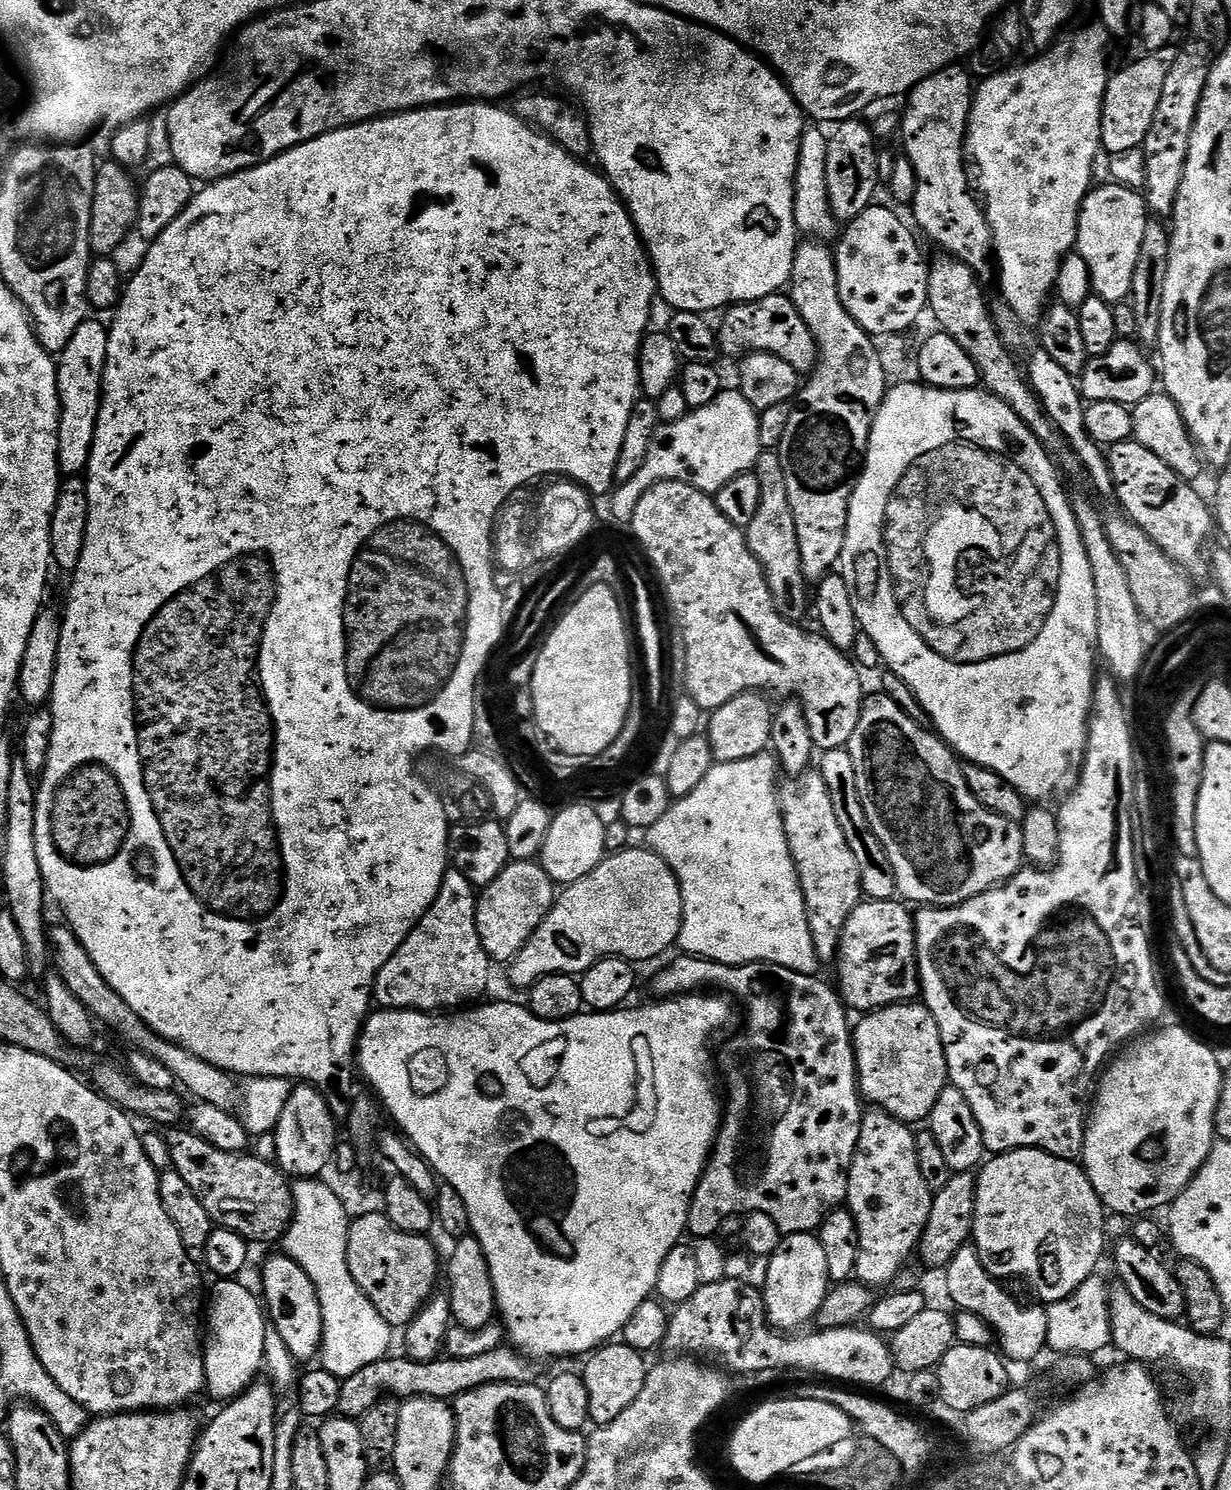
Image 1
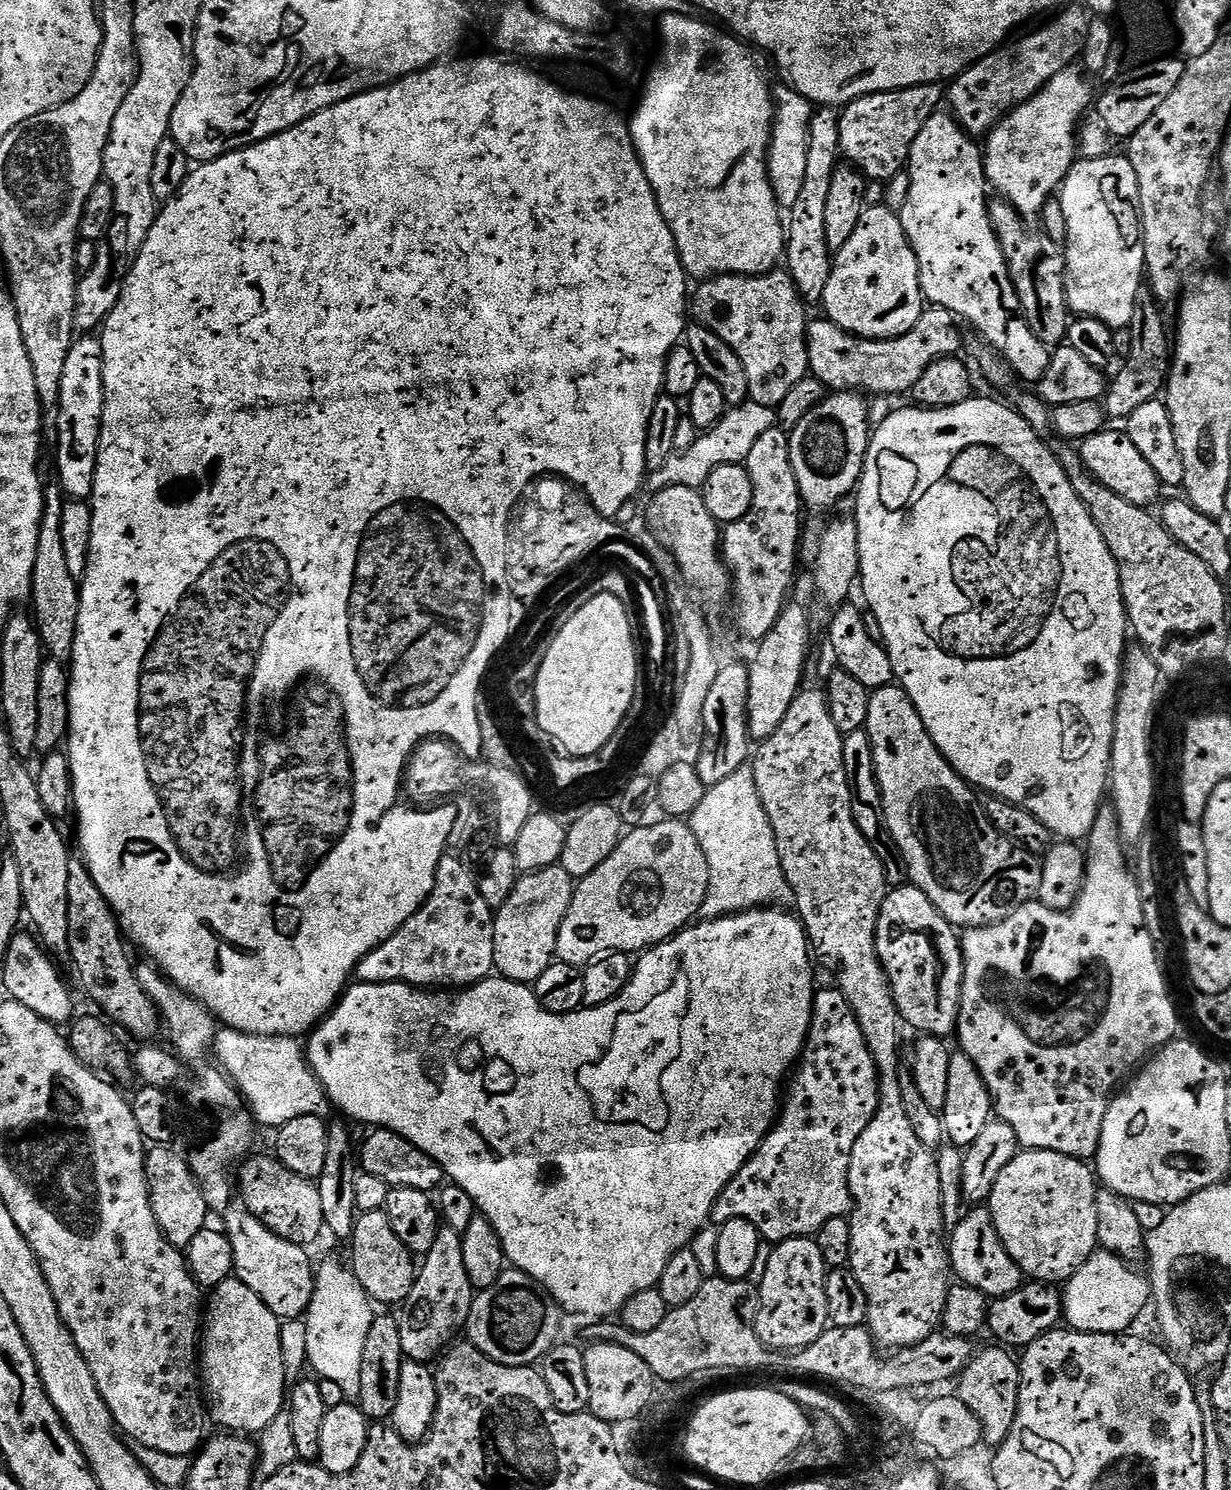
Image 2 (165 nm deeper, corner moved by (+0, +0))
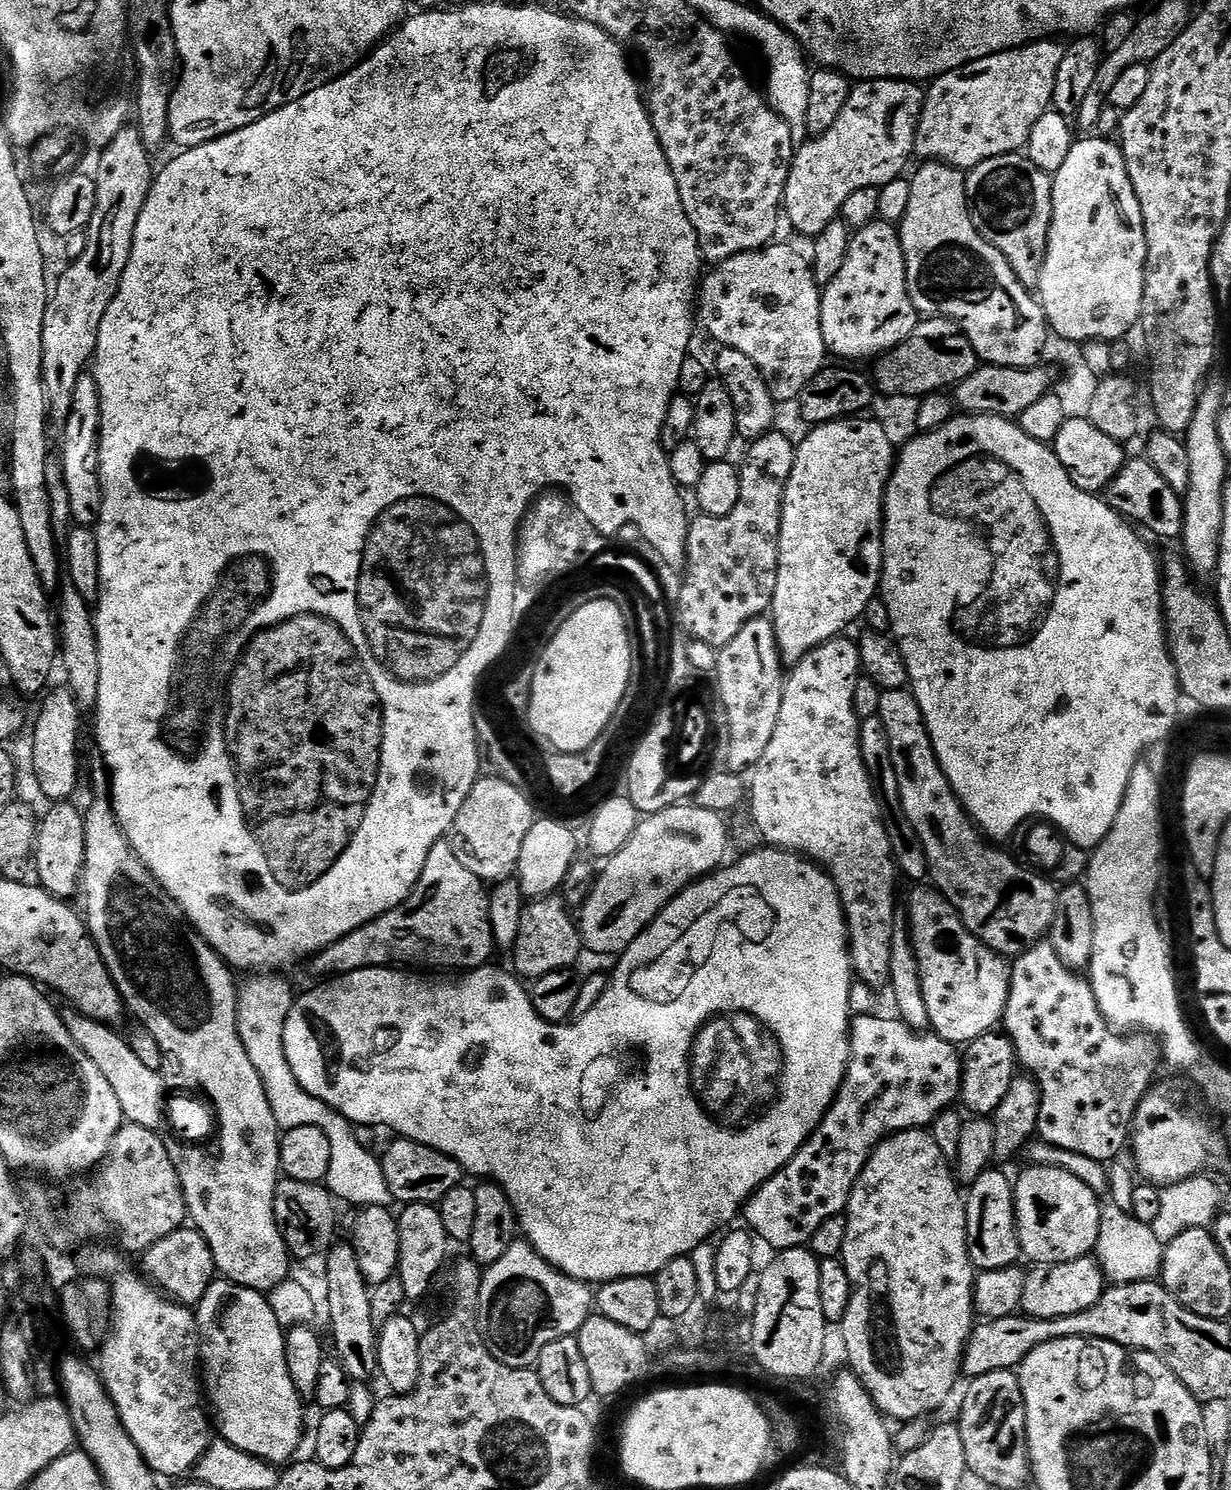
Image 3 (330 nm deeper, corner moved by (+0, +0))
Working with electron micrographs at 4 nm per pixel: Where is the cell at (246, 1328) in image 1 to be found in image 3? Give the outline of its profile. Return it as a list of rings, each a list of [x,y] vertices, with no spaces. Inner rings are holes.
[[[217,1278],[213,1280],[210,1290],[206,1290],[202,1302],[195,1305],[194,1311],[196,1324],[200,1328],[200,1358],[206,1377],[206,1400],[214,1413],[214,1424],[219,1435],[246,1454],[267,1460],[271,1465],[287,1465],[306,1436],[305,1401],[290,1378],[284,1349],[286,1332],[271,1309],[269,1297],[252,1288],[243,1288],[231,1284],[229,1280]]]

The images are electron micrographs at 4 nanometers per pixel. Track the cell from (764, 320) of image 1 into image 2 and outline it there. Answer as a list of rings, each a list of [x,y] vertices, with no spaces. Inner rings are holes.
[[[925,307],[918,322],[914,322],[906,334],[889,340],[868,340],[842,330],[832,320],[819,319],[807,321],[808,367],[811,375],[832,392],[873,392],[876,396],[900,396],[904,392],[905,395],[911,393],[914,382],[926,374],[930,362],[961,351],[961,325],[958,317],[945,308]]]

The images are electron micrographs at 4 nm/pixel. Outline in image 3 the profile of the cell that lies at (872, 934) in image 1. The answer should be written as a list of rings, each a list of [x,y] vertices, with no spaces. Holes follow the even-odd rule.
[[[916,886],[908,900],[906,927],[912,937],[912,949],[918,958],[918,970],[922,978],[922,994],[926,998],[926,1010],[930,1013],[931,1031],[957,1046],[966,1046],[982,1034],[997,1031],[1004,1019],[1004,1007],[1008,1001],[1010,964],[998,952],[993,952],[962,922],[954,906],[932,886]]]

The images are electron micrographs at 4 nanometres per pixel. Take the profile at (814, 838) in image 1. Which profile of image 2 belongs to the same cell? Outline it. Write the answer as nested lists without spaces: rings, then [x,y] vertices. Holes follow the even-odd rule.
[[[805,687],[801,690],[790,710],[786,710],[782,726],[778,726],[772,737],[757,748],[760,749],[756,752],[756,761],[751,761],[750,767],[762,798],[762,806],[776,835],[778,858],[796,904],[795,915],[804,923],[811,951],[819,967],[821,964],[836,979],[833,980],[835,987],[846,998],[854,1018],[858,1018],[858,1026],[862,1026],[862,1038],[866,1038],[866,1046],[880,1075],[878,1110],[874,1118],[870,1118],[870,1126],[862,1130],[862,1138],[854,1142],[854,1150],[850,1154],[848,1181],[853,1206],[850,1213],[850,1271],[856,1276],[868,1299],[866,1327],[872,1333],[873,1340],[884,1350],[909,1348],[930,1338],[941,1327],[950,1287],[950,1261],[946,1228],[944,1232],[944,1188],[940,1185],[942,1169],[937,1164],[933,1149],[922,1146],[918,1134],[914,1134],[910,1118],[906,1118],[906,1106],[902,1106],[902,1021],[876,949],[878,914],[882,910],[884,897],[890,891],[890,885],[878,854],[874,854],[870,842],[856,824],[857,809],[852,808],[853,785],[844,765],[846,736],[838,730],[838,726],[834,726],[827,695],[816,688]]]

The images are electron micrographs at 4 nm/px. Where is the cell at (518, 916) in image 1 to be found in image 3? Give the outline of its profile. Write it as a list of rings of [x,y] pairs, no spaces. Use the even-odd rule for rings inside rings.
[[[556,894],[533,899],[525,907],[522,928],[518,930],[518,942],[510,950],[510,956],[516,963],[515,971],[525,981],[535,982],[546,974],[575,965],[575,960],[582,953],[582,941],[577,921],[573,913],[571,916],[568,912],[571,912],[569,905]]]

